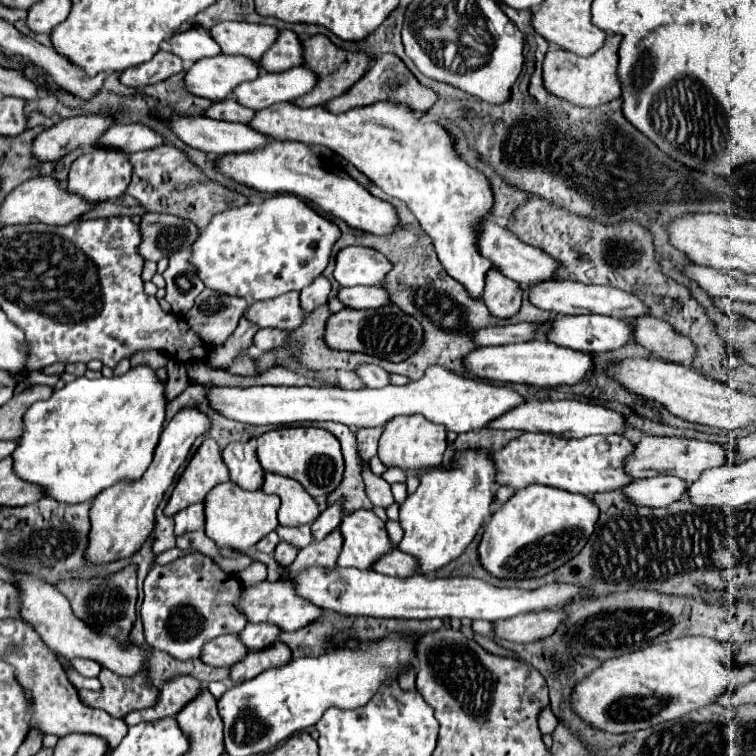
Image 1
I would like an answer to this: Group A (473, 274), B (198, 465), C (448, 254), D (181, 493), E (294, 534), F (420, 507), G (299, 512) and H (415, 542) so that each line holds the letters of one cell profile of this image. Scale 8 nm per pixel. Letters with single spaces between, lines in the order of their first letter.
A C
B D
E
F H
G

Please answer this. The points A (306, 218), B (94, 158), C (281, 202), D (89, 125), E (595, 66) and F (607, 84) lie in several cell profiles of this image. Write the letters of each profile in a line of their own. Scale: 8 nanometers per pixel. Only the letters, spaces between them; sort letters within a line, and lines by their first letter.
A C
B
D
E F

